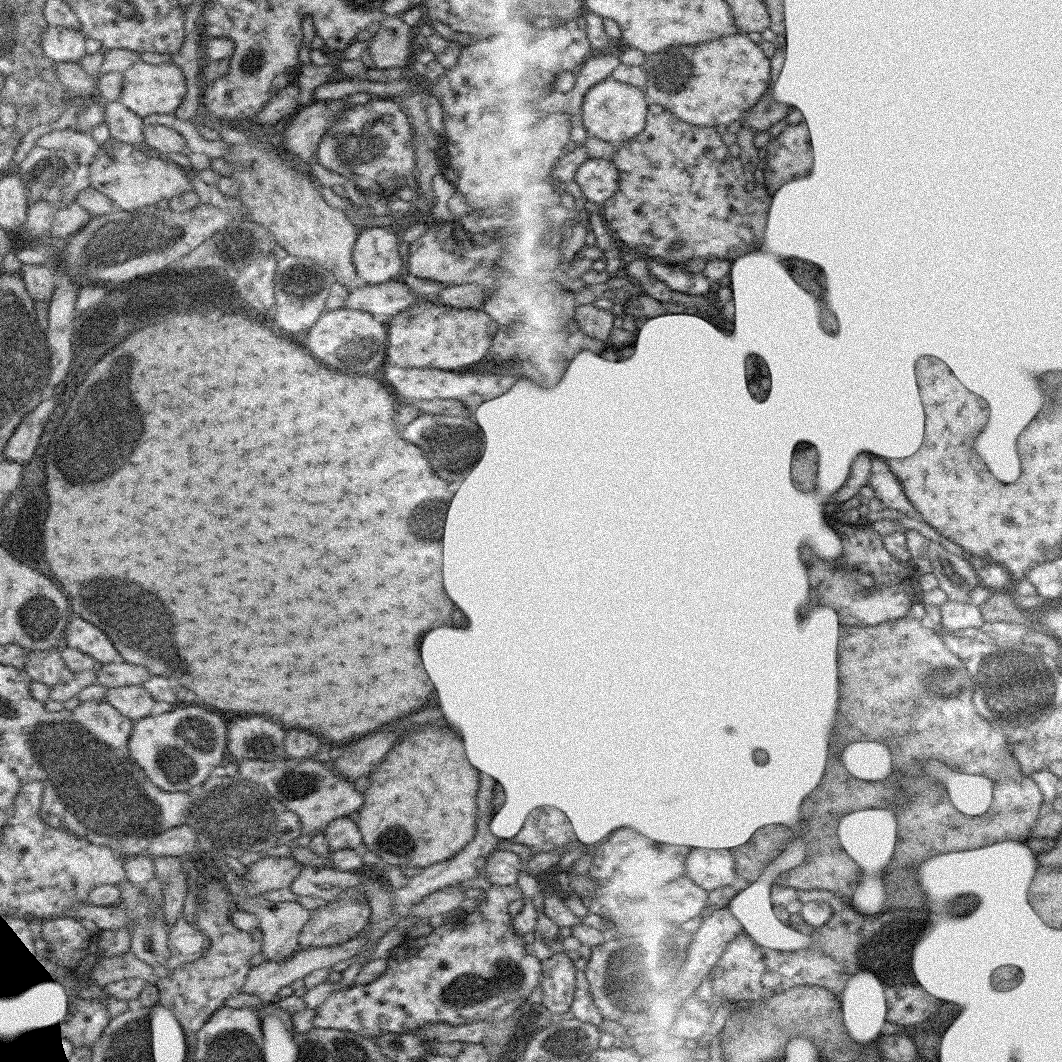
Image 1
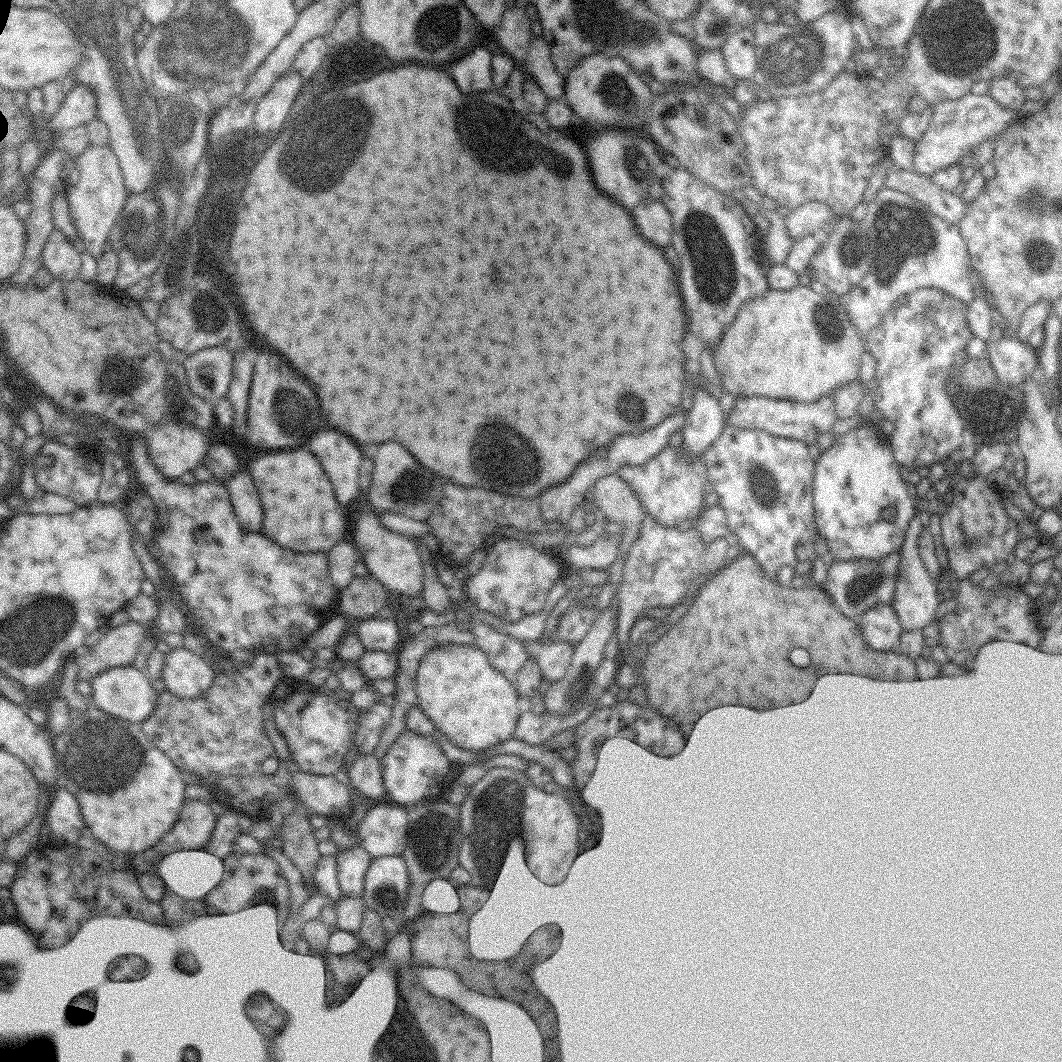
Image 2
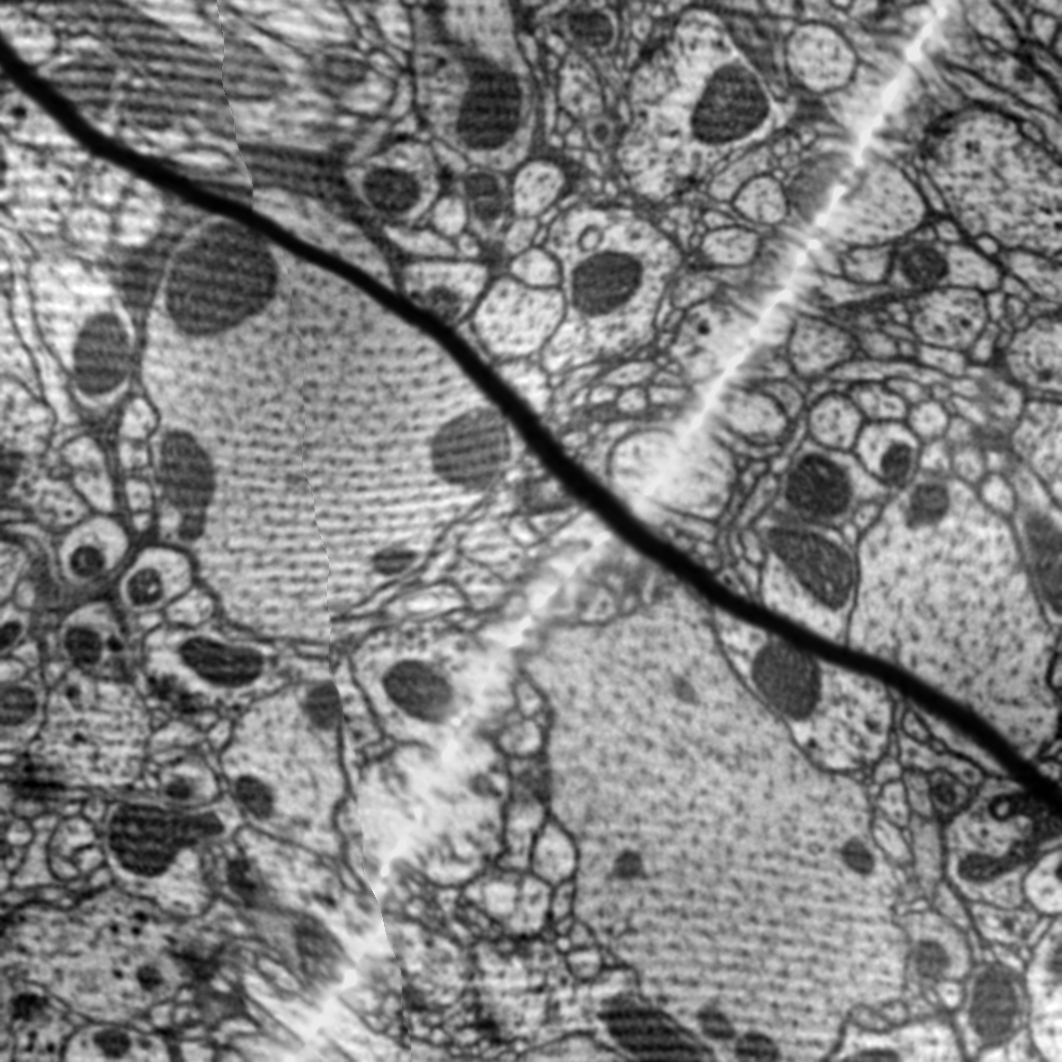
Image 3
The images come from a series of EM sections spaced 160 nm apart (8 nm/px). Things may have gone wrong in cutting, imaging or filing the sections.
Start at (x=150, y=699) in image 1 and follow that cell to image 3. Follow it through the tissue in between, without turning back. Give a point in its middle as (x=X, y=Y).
(x=99, y=488)

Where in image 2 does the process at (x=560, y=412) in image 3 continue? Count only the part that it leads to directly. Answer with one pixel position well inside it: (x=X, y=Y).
(x=362, y=599)

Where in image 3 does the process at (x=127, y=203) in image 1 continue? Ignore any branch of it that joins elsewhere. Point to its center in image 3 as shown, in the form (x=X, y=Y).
(x=286, y=2)

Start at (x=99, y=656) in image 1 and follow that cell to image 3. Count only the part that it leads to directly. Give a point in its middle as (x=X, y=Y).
(x=138, y=419)

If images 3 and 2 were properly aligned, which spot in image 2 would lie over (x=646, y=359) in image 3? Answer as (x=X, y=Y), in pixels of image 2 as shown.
(x=340, y=660)

